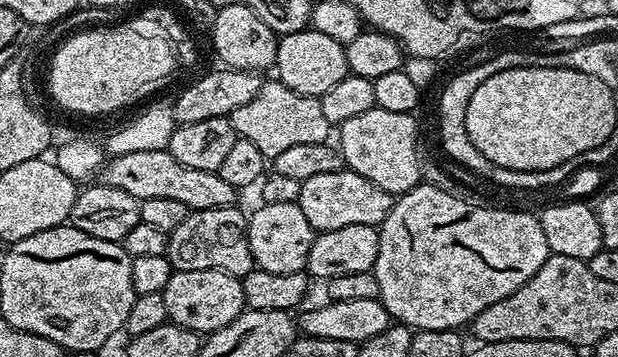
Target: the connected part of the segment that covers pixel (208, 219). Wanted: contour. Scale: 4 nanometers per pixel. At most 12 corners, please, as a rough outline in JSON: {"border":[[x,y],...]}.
{"border":[[239,207],[189,211],[167,233],[178,272],[254,267]]}

